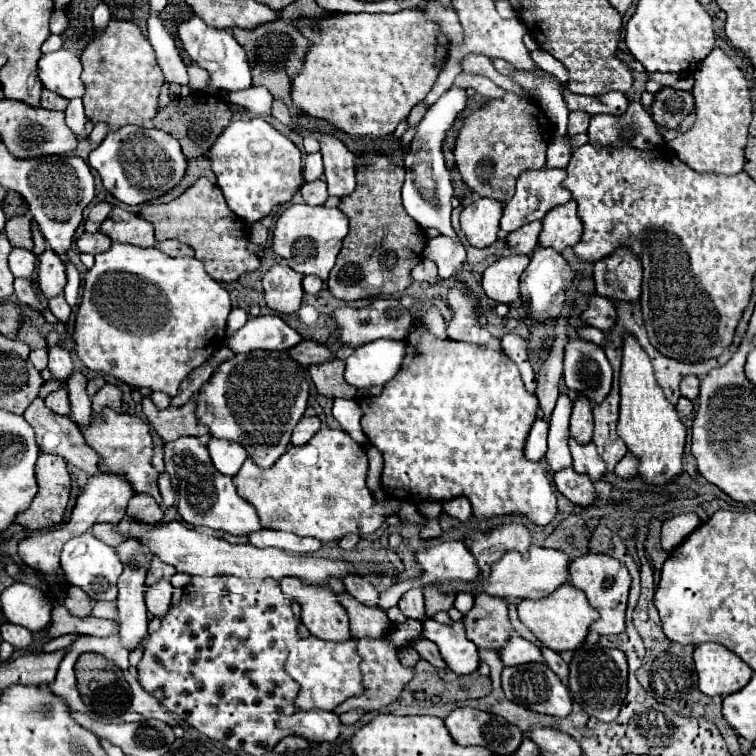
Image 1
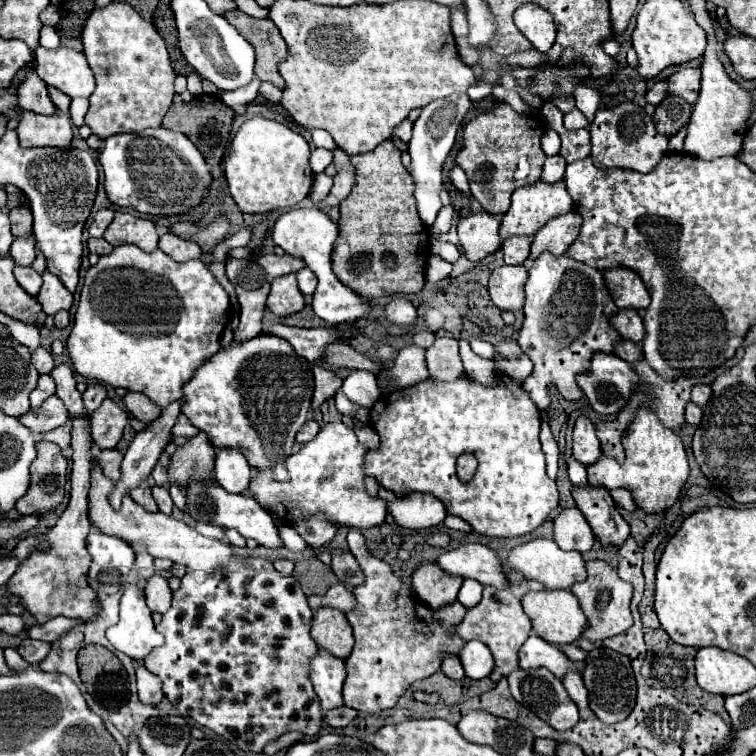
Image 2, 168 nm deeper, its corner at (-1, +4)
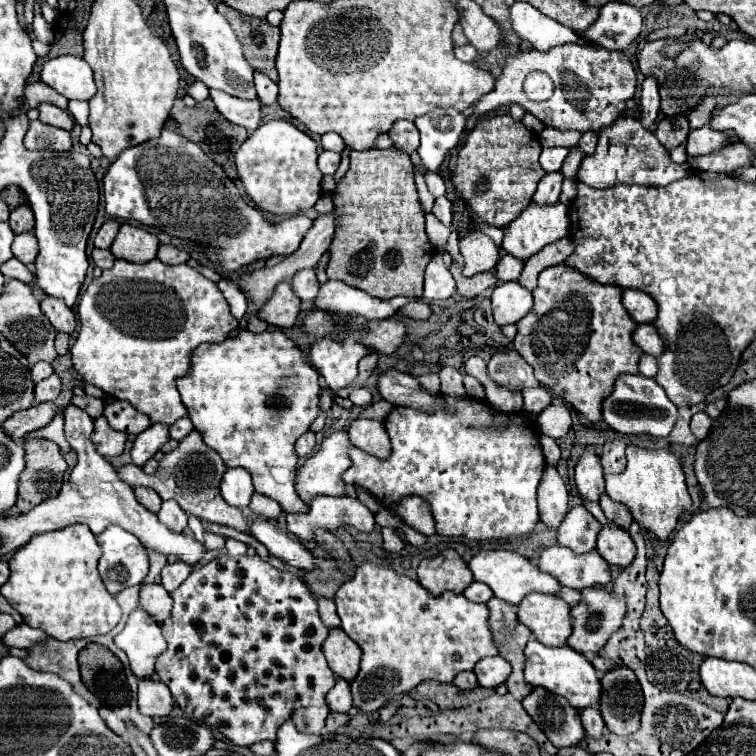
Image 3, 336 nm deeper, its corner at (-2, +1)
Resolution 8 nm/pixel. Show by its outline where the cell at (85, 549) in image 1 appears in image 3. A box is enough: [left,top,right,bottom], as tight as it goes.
[96,525,148,595]

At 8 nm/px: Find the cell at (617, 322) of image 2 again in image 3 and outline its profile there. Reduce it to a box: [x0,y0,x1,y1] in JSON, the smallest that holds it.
[632,325,664,357]

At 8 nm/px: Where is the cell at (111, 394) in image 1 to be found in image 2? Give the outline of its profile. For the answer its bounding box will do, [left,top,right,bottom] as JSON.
[91,398,127,448]

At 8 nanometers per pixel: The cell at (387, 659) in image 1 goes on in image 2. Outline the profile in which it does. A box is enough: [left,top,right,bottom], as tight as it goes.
[343,530,467,714]

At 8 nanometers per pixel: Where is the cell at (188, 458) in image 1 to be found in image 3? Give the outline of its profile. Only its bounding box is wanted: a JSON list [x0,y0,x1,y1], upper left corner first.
[250,521,316,571]

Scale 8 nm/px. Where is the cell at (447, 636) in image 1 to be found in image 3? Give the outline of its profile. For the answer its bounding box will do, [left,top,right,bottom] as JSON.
[474,655,512,689]

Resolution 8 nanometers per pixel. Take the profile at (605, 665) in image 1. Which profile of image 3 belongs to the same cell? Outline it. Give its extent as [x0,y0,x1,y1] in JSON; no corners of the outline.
[600,667,644,735]

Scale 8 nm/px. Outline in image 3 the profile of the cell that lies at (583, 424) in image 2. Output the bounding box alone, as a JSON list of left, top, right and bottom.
[574,447,604,503]

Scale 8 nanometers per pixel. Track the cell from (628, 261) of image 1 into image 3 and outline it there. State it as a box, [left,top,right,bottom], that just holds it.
[622,289,658,323]

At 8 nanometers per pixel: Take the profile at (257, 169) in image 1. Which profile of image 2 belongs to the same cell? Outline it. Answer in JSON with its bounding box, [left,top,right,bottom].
[225,116,313,214]

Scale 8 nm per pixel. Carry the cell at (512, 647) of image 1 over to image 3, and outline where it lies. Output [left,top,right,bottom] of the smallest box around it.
[524,639,602,711]

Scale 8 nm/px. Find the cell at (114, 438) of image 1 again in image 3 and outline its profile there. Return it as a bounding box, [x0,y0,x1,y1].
[158,501,188,533]

